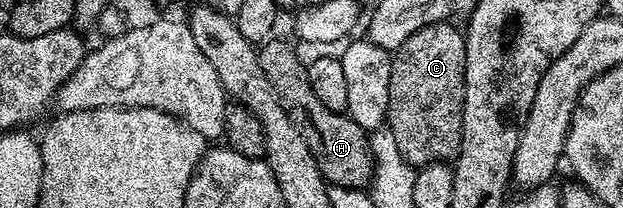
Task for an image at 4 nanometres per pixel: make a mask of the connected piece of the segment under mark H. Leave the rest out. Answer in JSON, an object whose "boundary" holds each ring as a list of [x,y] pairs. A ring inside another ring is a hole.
{"boundary":[[[272,37],[258,48],[261,69],[265,69],[265,77],[269,77],[269,85],[273,85],[273,93],[277,93],[277,101],[281,101],[281,109],[289,113],[289,121],[297,125],[297,133],[305,137],[305,145],[313,153],[319,166],[319,172],[328,184],[337,187],[366,188],[375,174],[375,161],[371,157],[371,140],[368,132],[357,125],[351,116],[333,109],[325,109],[317,97],[313,97],[313,85],[309,85],[307,65],[298,60],[294,42],[286,43],[280,37]]]}

